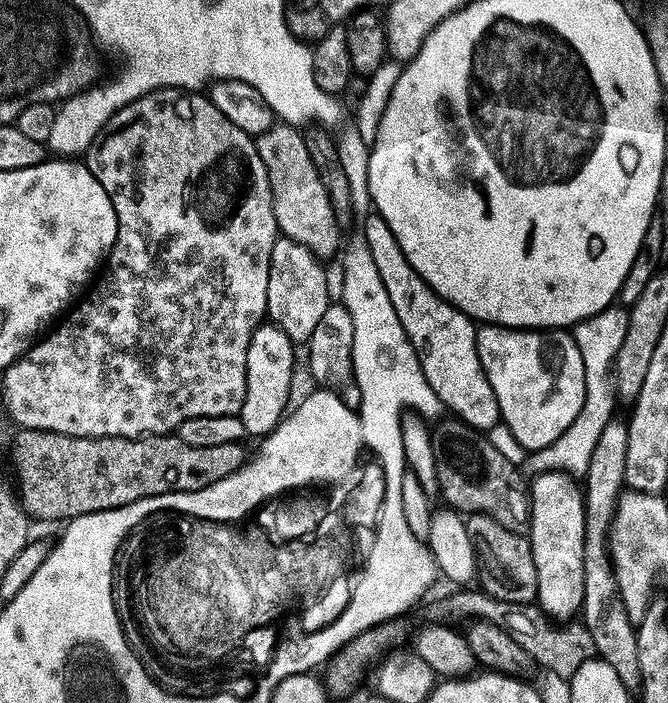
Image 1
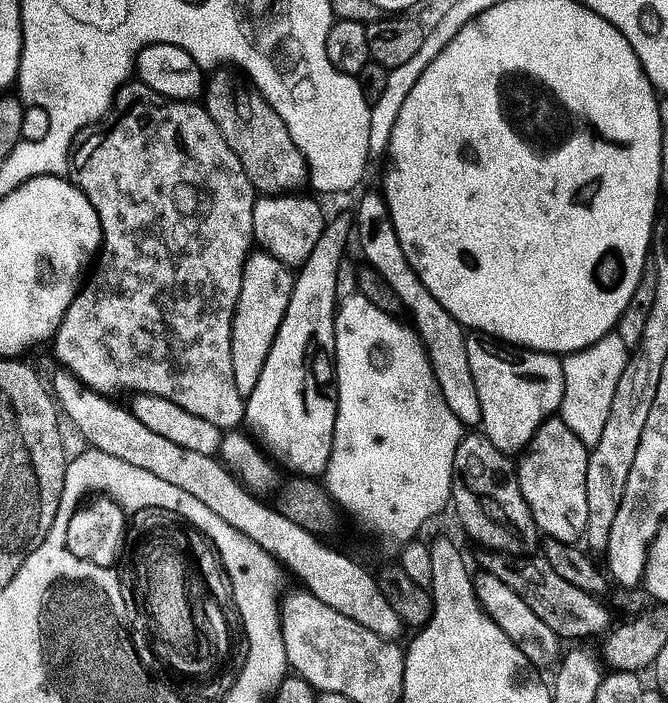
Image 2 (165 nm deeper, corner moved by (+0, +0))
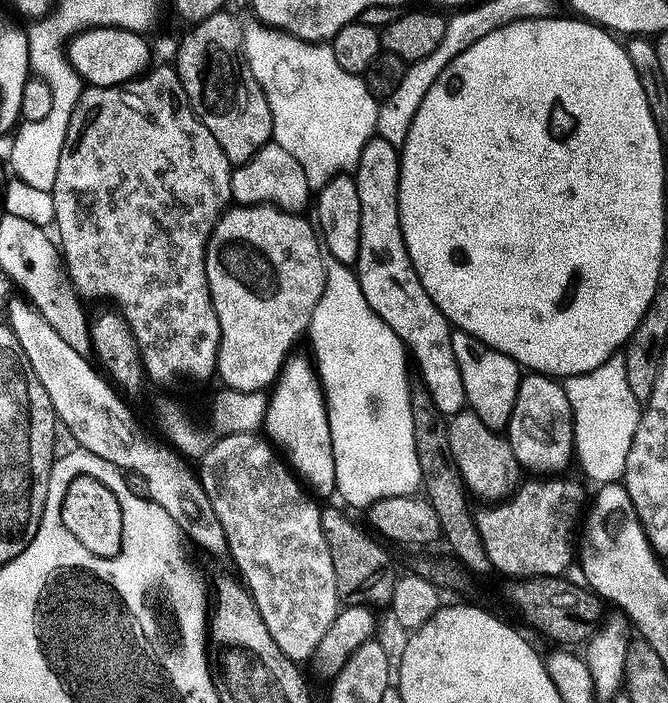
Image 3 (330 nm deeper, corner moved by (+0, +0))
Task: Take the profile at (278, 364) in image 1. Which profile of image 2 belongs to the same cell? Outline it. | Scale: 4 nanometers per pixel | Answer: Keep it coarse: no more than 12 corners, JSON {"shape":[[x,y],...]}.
{"shape":[[260,250],[232,319],[234,382],[250,397],[286,317],[293,269]]}

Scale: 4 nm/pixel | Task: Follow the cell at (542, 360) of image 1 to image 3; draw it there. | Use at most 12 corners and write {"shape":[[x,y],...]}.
{"shape":[[453,331],[468,408],[503,433],[522,369]]}

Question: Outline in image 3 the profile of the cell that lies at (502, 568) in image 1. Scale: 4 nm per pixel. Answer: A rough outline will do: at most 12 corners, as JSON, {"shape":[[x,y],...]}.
{"shape":[[471,410],[447,423],[471,495],[509,499],[522,480],[510,442]]}

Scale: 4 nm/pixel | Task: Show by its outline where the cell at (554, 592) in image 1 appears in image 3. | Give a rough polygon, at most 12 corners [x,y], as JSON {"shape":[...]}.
{"shape":[[521,379],[506,439],[521,469],[564,474],[578,449],[567,387]]}

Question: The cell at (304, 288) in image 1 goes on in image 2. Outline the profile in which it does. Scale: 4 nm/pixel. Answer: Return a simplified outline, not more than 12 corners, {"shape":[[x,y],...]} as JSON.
{"shape":[[304,195],[264,196],[255,243],[293,270],[326,225]]}

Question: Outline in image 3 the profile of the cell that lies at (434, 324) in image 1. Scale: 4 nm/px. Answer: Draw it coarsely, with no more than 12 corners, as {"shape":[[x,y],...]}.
{"shape":[[379,138],[354,173],[354,271],[419,383],[451,418],[468,408],[454,329],[410,262],[401,149]]}

